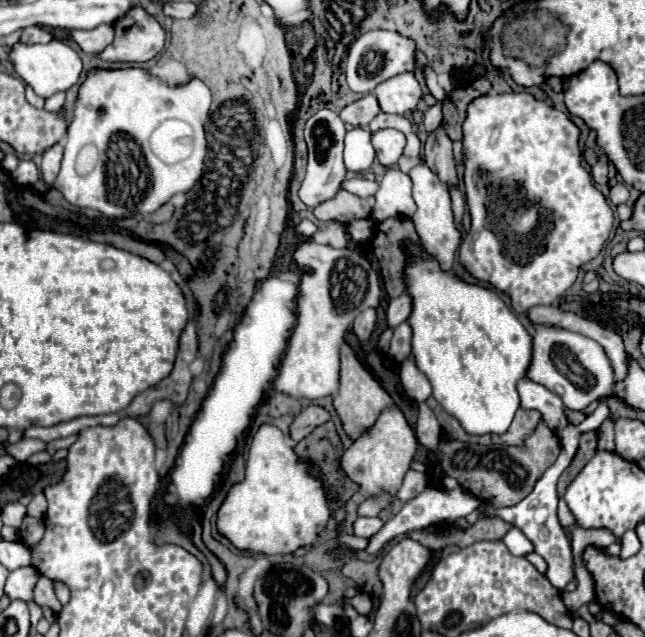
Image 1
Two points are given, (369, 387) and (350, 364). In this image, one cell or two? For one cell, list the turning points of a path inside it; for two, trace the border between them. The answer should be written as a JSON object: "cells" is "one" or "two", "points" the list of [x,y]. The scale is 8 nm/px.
{"cells":"one","points":[[362,375]]}

